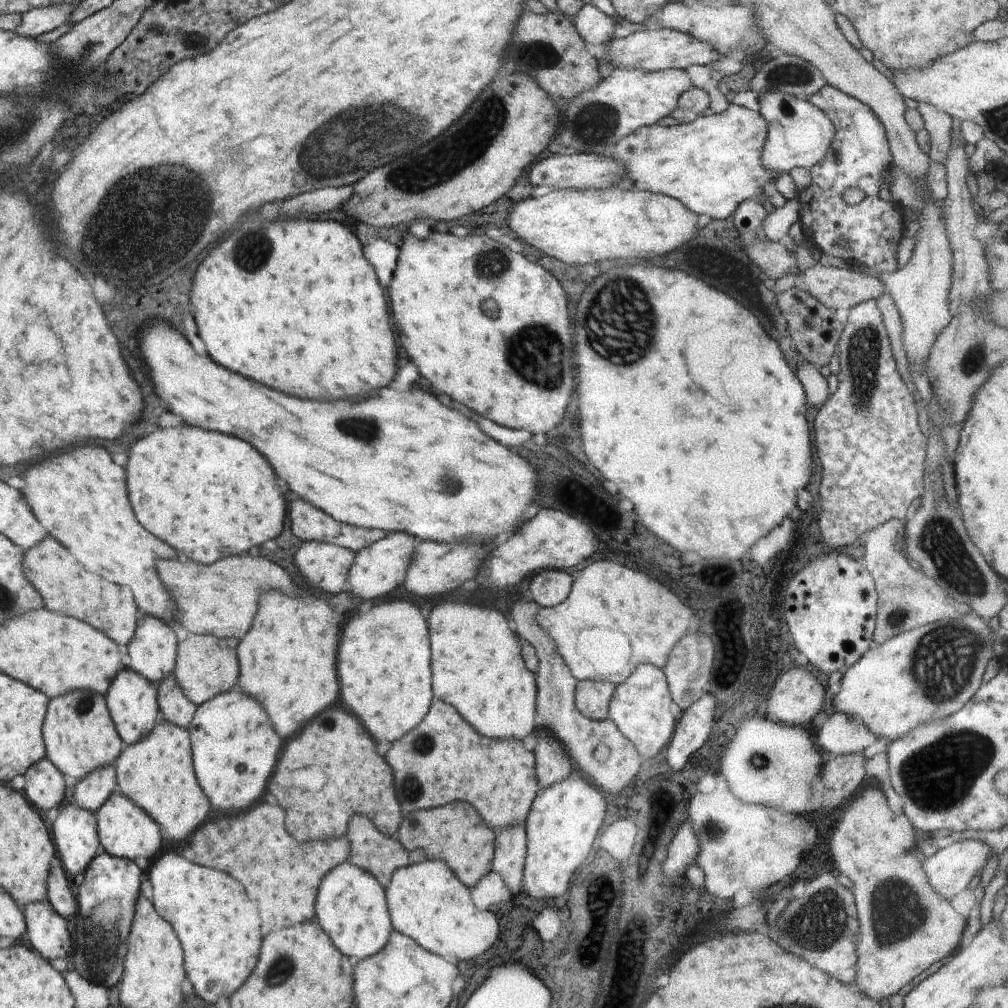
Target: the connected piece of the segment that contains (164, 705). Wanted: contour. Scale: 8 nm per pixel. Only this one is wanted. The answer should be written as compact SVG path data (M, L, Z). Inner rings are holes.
M168 674L160 682L159 703L162 720L188 729L196 713L196 704L184 696L174 674Z

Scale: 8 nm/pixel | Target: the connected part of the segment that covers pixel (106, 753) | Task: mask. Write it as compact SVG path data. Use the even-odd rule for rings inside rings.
M76 690L50 698L48 724L44 724L44 740L48 740L48 760L77 782L96 768L115 764L123 752L123 739L115 727L105 696L92 690Z

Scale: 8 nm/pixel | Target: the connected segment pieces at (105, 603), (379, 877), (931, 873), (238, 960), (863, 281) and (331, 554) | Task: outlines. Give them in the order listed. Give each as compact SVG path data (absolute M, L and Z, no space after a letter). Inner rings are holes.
M47 536L42 543L24 551L23 569L28 580L35 585L36 592L43 596L44 606L52 612L75 617L105 631L117 645L130 644L138 630L136 604L132 589L104 580L96 573L86 572L68 554L68 550L55 537Z
M352 816L346 836L350 840L351 846L347 861L368 872L384 890L389 886L392 876L398 868L410 867L426 859L425 853L420 848L406 851L396 838L380 833L366 816Z
M967 839L939 849L934 855L927 857L921 866L932 890L951 902L967 889L990 853L987 845Z
M164 854L146 870L152 885L152 904L160 908L160 916L167 920L176 932L180 946L184 951L184 970L187 978L194 984L195 994L204 1002L216 1004L222 996L228 998L232 992L242 986L256 966L262 934L260 934L260 916L256 904L246 898L246 892L238 880L228 874L198 868L192 862L178 854Z
M820 263L810 266L800 272L804 286L808 288L808 292L824 306L834 309L835 311L844 308L850 310L857 304L868 302L868 300L878 300L882 294L886 292L882 282L873 275L866 273L858 273L852 269L840 269L834 266L823 266Z
M303 541L300 544L302 548L298 548L294 556L294 564L307 584L330 594L347 589L348 572L356 552L326 542Z

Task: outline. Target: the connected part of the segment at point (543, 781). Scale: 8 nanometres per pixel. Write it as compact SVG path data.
M538 735L535 755L535 774L542 790L564 781L573 772L569 756L554 736Z

